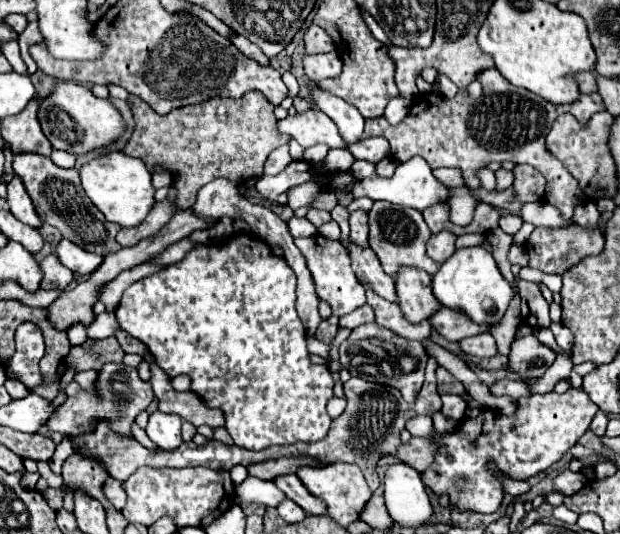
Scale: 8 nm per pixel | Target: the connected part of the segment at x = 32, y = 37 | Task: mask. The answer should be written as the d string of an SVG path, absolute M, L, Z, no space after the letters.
M36 21L34 23L28 23L28 27L18 35L18 43L20 43L20 55L22 55L22 59L24 59L24 63L28 65L28 73L32 75L32 73L36 73L36 69L38 69L38 65L34 63L34 59L30 57L30 45L36 45L36 43L42 43L42 35L40 35L40 31L38 31L38 25L36 25Z

